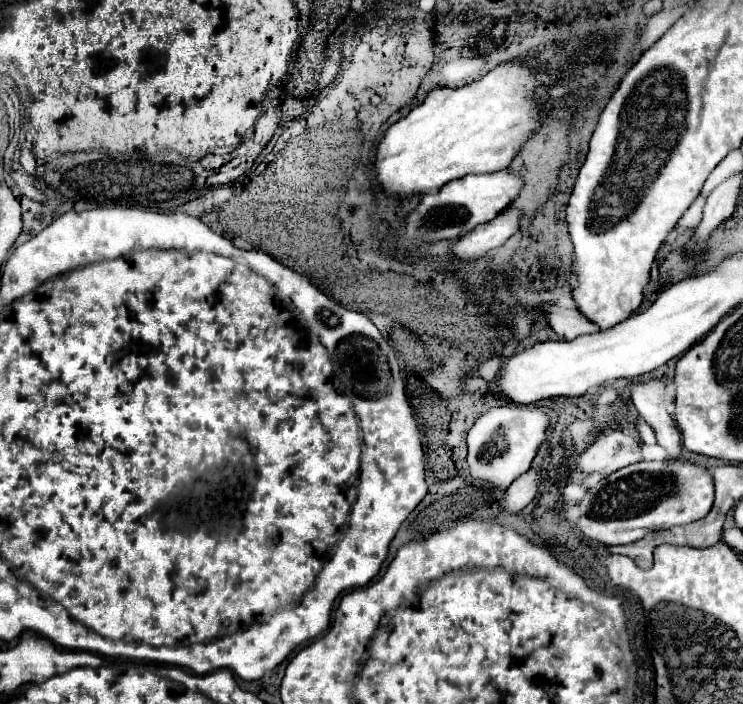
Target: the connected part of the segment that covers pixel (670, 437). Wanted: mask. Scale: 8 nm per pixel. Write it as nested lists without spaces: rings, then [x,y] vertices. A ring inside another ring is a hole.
[[[646,380],[632,384],[632,402],[640,416],[654,428],[658,444],[668,452],[666,462],[682,460],[682,442],[680,432],[666,412],[668,404],[668,390],[664,380]]]

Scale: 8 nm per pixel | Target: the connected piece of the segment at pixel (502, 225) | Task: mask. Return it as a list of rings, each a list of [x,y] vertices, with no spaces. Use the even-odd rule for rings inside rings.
[[[508,210],[488,224],[476,226],[470,234],[452,244],[452,252],[460,262],[472,262],[486,256],[490,250],[500,248],[518,230],[518,212]]]

